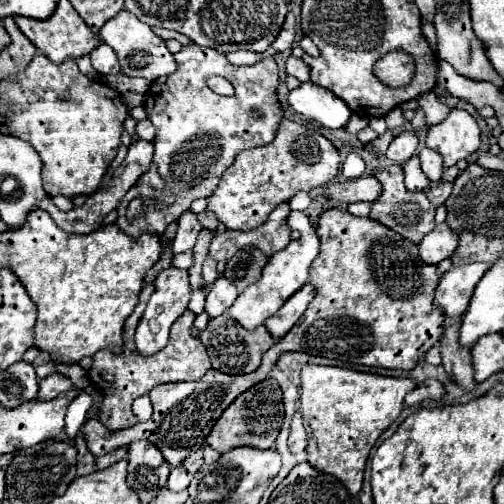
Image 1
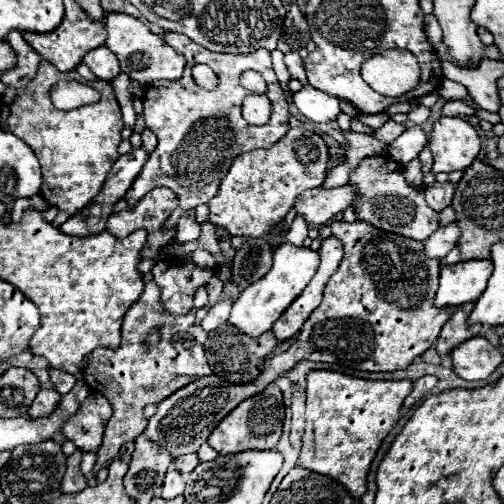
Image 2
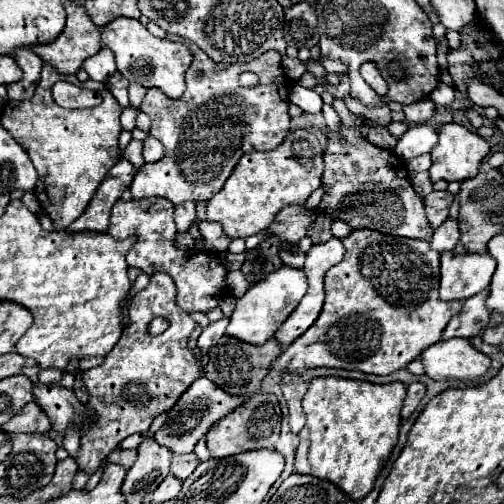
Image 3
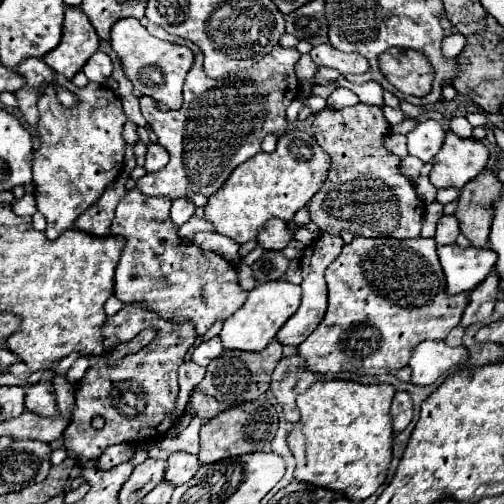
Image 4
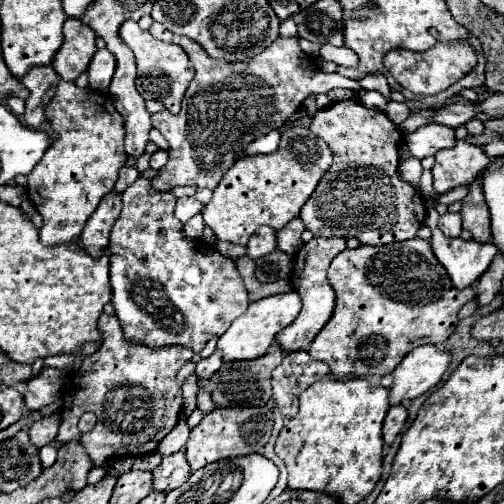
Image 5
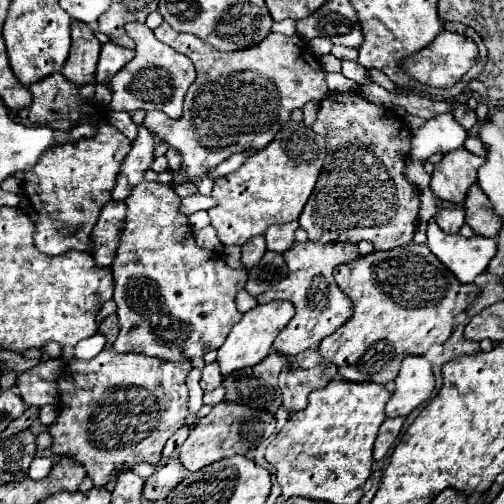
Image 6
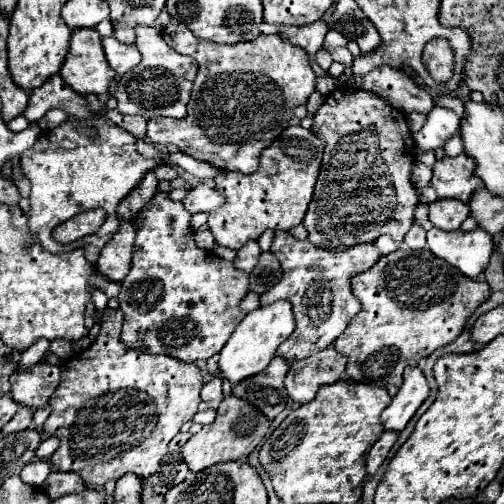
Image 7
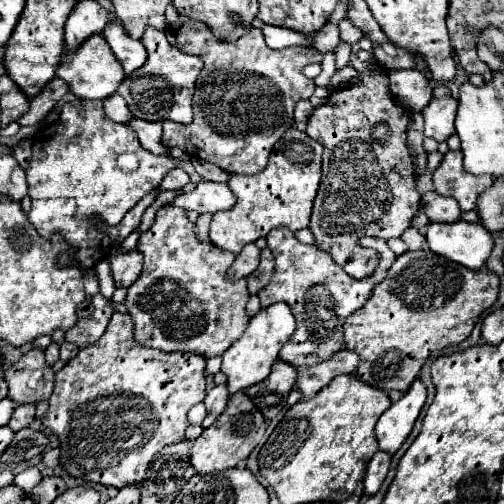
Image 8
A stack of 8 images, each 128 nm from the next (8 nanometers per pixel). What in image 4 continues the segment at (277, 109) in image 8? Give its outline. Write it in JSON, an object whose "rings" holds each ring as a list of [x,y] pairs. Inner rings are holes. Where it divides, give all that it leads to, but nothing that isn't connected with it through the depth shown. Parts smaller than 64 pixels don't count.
{"rings":[[[152,22],[148,24],[148,32],[160,40],[166,38],[172,44],[188,46],[194,52],[194,64],[186,76],[184,104],[180,110],[162,112],[156,108],[152,98],[140,98],[142,116],[154,128],[158,142],[168,150],[170,162],[162,170],[142,176],[136,186],[148,196],[168,196],[170,200],[188,196],[190,192],[212,196],[228,180],[236,166],[262,150],[260,142],[266,134],[284,134],[286,108],[300,92],[298,78],[294,74],[300,52],[296,48],[282,48],[278,44],[250,70],[240,70],[232,76],[214,80],[206,76],[202,68],[202,52],[196,44],[172,36]],[[338,76],[336,80],[336,86],[344,86],[352,92],[356,92],[360,96],[360,102],[364,104],[372,104],[372,106],[384,106],[384,100],[382,100],[382,86],[380,84],[374,84],[374,82],[364,82],[364,84],[352,84],[348,82],[344,76]]]}

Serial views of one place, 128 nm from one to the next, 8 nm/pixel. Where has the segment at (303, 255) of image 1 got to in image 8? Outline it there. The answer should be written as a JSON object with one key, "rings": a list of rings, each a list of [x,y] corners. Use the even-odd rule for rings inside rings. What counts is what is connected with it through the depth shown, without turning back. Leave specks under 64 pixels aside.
{"rings":[[[278,302],[274,306],[268,306],[264,310],[260,310],[248,324],[246,332],[222,354],[222,372],[228,378],[228,392],[236,394],[240,390],[246,390],[258,382],[262,382],[264,378],[268,378],[272,364],[278,358],[280,348],[290,340],[292,332],[294,332],[296,324],[294,324],[294,316],[288,308],[288,304]]]}

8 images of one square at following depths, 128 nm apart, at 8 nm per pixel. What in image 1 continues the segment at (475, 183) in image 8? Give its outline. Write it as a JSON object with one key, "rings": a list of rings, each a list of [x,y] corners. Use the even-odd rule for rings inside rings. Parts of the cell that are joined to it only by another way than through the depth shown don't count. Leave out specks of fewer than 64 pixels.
{"rings":[[[454,108],[440,124],[428,128],[426,146],[442,154],[444,166],[454,166],[478,150],[480,128],[466,110]]]}

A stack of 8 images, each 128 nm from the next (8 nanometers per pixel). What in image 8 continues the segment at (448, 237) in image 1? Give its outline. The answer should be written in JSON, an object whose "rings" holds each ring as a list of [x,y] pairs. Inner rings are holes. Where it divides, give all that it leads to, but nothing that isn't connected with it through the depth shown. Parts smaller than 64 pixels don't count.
{"rings":[[[428,192],[422,196],[422,210],[428,214],[432,222],[456,222],[460,220],[460,206],[456,200],[440,196],[436,192]]]}

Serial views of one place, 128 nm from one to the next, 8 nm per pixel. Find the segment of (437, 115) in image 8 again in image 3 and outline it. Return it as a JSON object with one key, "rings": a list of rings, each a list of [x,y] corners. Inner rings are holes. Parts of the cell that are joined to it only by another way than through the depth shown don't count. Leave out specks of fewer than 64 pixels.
{"rings":[[[414,124],[408,128],[408,132],[398,140],[394,152],[398,158],[408,160],[420,154],[432,152],[432,148],[438,144],[438,130],[428,124]]]}

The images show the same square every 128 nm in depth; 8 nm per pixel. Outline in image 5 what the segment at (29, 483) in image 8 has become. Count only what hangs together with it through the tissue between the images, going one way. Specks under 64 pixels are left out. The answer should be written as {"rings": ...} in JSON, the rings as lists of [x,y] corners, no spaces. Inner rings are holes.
{"rings":[[[44,446],[40,448],[40,462],[42,462],[42,468],[50,468],[54,462],[56,462],[56,448],[54,446]]]}

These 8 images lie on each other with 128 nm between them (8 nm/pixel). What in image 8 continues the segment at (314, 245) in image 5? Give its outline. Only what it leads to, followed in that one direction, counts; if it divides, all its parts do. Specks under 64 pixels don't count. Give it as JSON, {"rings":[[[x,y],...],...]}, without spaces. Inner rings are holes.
{"rings":[[[288,228],[270,230],[266,240],[276,264],[270,282],[258,292],[262,308],[276,302],[286,302],[296,318],[296,330],[280,350],[278,358],[296,368],[316,366],[344,348],[344,320],[362,304],[366,304],[366,300],[372,296],[372,288],[386,278],[386,272],[396,260],[396,254],[388,248],[386,240],[364,236],[364,246],[378,250],[378,254],[382,254],[382,258],[388,258],[388,262],[378,264],[372,280],[354,280],[348,278],[346,272],[342,272],[342,268],[332,260],[332,256],[328,256],[324,250],[316,246],[300,244]]]}

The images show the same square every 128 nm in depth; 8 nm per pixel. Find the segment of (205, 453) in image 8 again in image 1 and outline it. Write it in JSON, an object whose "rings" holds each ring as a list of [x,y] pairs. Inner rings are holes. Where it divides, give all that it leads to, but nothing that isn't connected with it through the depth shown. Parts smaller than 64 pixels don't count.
{"rings":[[[270,378],[264,384],[256,384],[256,388],[252,388],[246,394],[240,394],[236,402],[232,402],[232,406],[228,406],[224,410],[224,414],[220,416],[220,420],[214,424],[212,432],[206,438],[206,444],[212,446],[218,452],[228,452],[232,448],[238,446],[250,446],[250,448],[260,448],[260,450],[268,450],[274,448],[276,436],[282,428],[282,420],[284,420],[284,400],[282,400],[282,390],[280,386]]]}

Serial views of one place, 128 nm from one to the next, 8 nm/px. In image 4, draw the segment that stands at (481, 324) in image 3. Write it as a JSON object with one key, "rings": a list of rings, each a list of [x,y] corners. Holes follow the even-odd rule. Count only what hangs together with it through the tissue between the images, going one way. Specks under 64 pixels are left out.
{"rings":[[[492,270],[488,274],[488,278],[470,292],[470,302],[464,310],[464,316],[462,316],[460,324],[466,328],[474,322],[490,318],[490,314],[494,310],[494,304],[498,300],[498,292],[500,292],[500,276],[496,274],[496,270]]]}

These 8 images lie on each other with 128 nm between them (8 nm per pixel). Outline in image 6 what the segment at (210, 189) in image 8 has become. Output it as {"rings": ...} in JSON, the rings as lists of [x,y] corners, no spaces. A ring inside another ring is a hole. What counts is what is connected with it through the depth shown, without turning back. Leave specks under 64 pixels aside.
{"rings":[[[194,194],[194,196],[188,196],[182,200],[182,206],[180,206],[180,212],[184,212],[186,216],[198,212],[198,210],[210,210],[216,206],[216,200],[212,196],[202,196],[202,194]]]}

